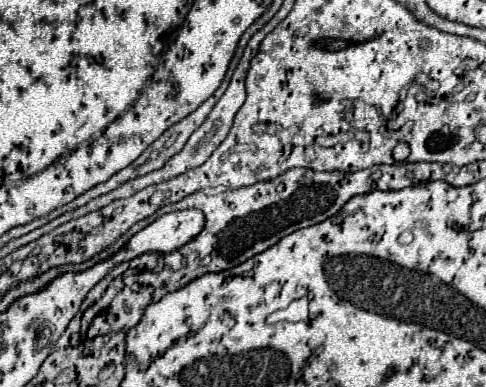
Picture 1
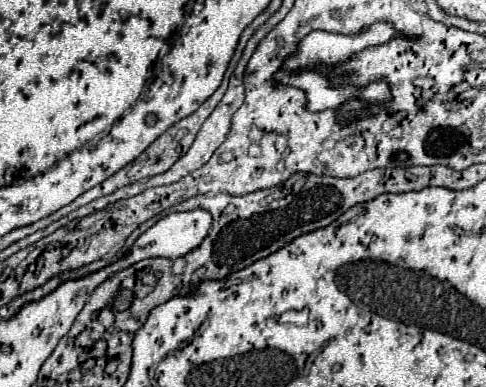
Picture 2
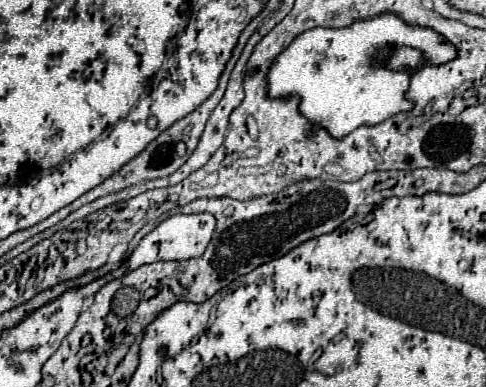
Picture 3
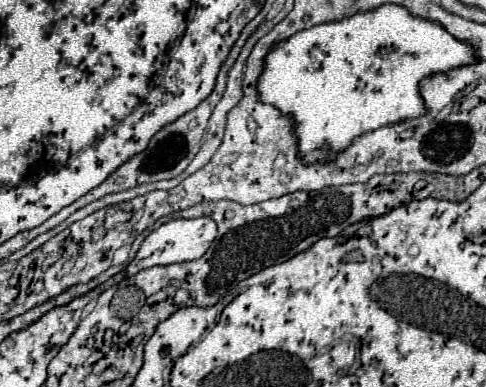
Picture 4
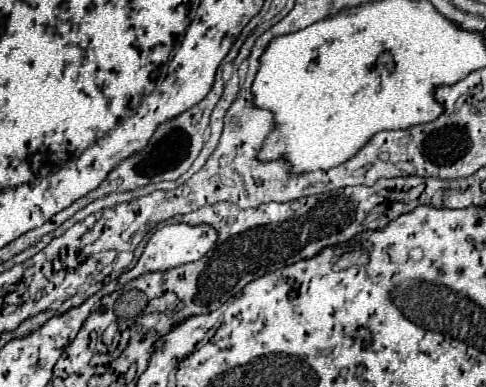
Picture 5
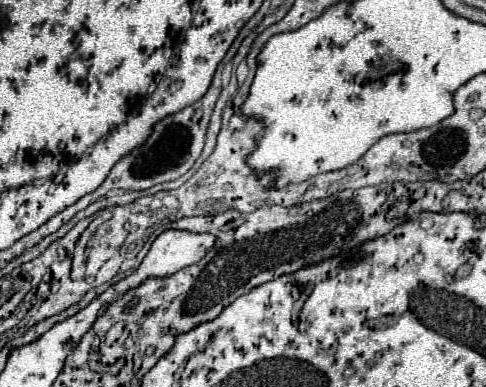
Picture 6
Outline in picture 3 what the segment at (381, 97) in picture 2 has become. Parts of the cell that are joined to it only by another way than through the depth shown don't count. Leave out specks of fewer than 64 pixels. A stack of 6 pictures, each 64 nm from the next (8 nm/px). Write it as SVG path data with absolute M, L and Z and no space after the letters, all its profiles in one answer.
M380 14L348 28L312 28L300 34L272 64L268 72L268 94L272 98L292 92L298 94L300 112L336 138L346 136L362 124L378 124L392 114L412 108L412 102L404 100L408 72L392 72L382 64L394 46L418 48L430 64L442 64L456 56L456 48L444 44L436 32L408 26L396 14Z

